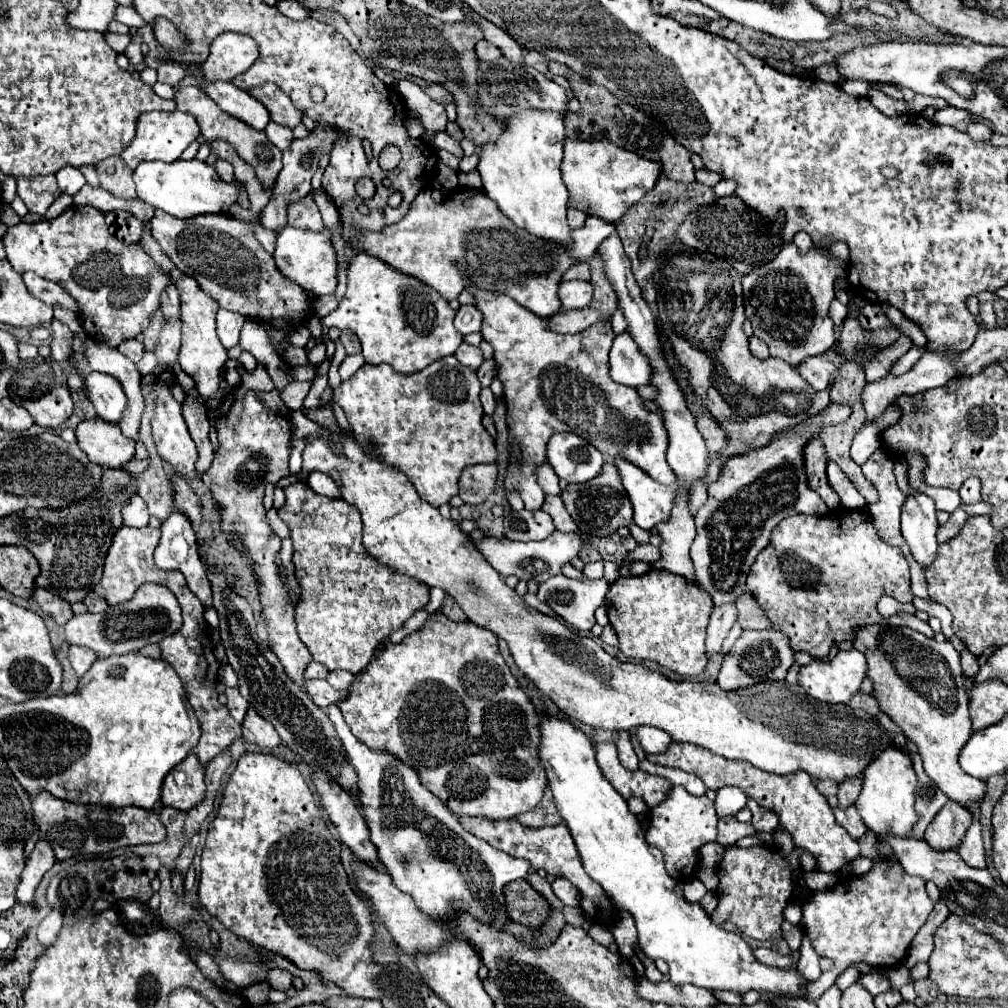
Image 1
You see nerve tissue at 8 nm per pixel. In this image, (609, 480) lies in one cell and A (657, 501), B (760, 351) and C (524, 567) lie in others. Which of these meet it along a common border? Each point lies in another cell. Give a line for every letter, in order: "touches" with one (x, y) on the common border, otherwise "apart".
A: touches (625, 490)
B: apart
C: touches (584, 534)

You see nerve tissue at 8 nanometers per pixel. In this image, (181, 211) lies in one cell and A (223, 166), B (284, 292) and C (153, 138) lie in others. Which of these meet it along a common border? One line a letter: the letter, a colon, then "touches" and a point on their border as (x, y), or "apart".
A: touches (220, 177)
B: touches (189, 217)
C: touches (156, 160)

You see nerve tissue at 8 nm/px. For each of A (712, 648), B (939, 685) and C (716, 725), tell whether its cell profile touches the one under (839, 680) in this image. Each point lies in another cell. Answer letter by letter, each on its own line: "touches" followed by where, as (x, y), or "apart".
A: apart
B: touches (865, 659)
C: touches (818, 699)

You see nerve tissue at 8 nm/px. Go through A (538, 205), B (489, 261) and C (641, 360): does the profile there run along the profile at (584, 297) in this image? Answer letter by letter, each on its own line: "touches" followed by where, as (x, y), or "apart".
A: apart
B: touches (558, 295)
C: apart

